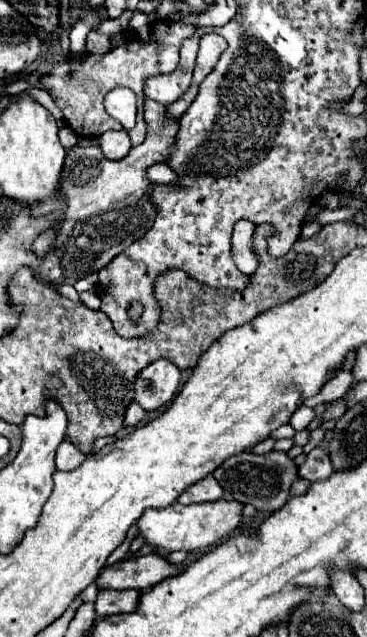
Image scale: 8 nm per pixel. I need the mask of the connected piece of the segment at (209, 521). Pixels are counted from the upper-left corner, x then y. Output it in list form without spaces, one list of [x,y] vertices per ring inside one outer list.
[[[213,500],[211,504],[191,504],[183,506],[179,502],[171,504],[171,508],[147,508],[143,516],[139,518],[137,526],[141,530],[141,536],[147,540],[147,544],[165,548],[169,552],[175,550],[201,550],[217,540],[229,536],[239,524],[241,524],[241,512],[243,504],[237,500]]]

